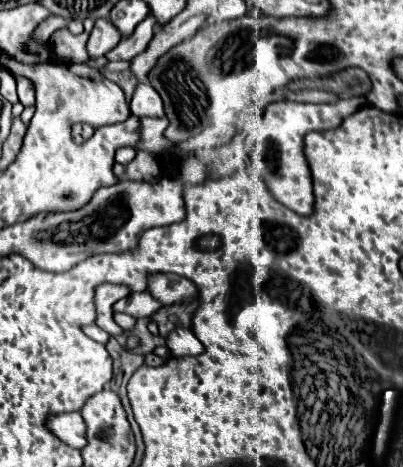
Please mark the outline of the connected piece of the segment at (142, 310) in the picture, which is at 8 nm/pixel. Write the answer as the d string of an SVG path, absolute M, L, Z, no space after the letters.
M130 292L130 296L126 300L120 300L116 302L116 306L112 308L114 312L124 312L124 314L130 314L134 318L140 318L140 316L152 316L162 304L158 300L154 300L150 296L150 292Z

